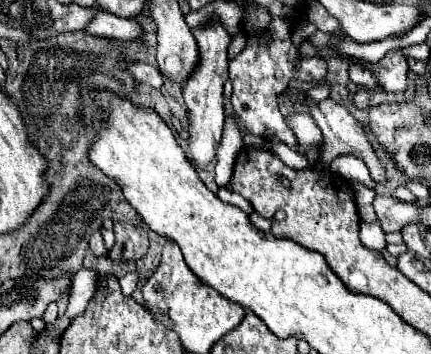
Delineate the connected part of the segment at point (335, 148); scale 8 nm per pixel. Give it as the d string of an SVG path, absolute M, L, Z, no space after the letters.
M326 98L322 102L308 102L308 106L310 106L310 114L312 114L314 122L318 124L318 128L322 130L322 136L324 136L324 144L326 144L324 152L326 152L326 156L322 156L322 160L330 164L330 160L338 158L342 154L354 154L354 156L358 156L358 158L362 158L366 162L366 166L370 168L372 178L376 182L386 184L386 174L384 174L384 170L382 170L382 166L380 166L380 162L378 162L378 158L376 158L376 154L374 154L368 138L364 134L362 126L356 122L356 118L352 114L348 114L346 108L342 108L340 104L336 104L332 98Z

